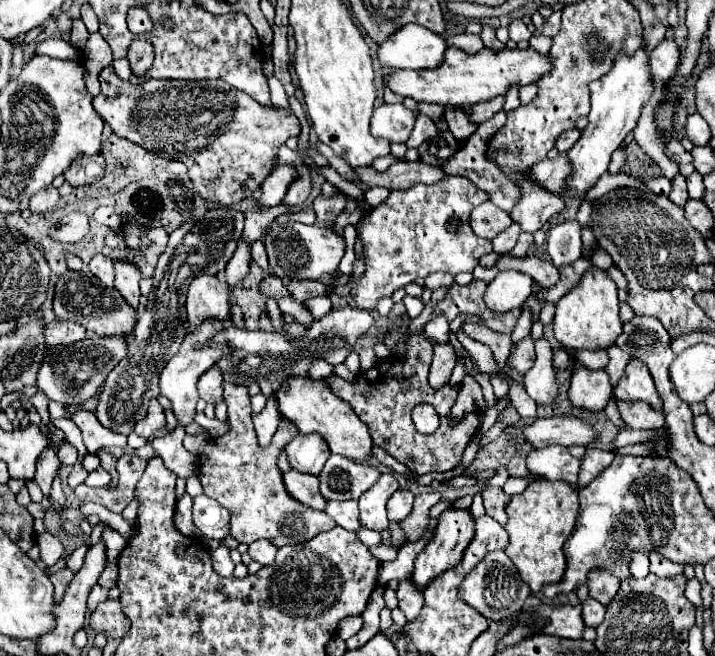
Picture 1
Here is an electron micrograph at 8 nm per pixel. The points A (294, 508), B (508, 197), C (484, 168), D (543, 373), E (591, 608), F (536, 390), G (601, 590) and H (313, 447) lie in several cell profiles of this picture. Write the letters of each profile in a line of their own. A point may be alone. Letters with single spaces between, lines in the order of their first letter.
A
B C
D F
E
G
H

